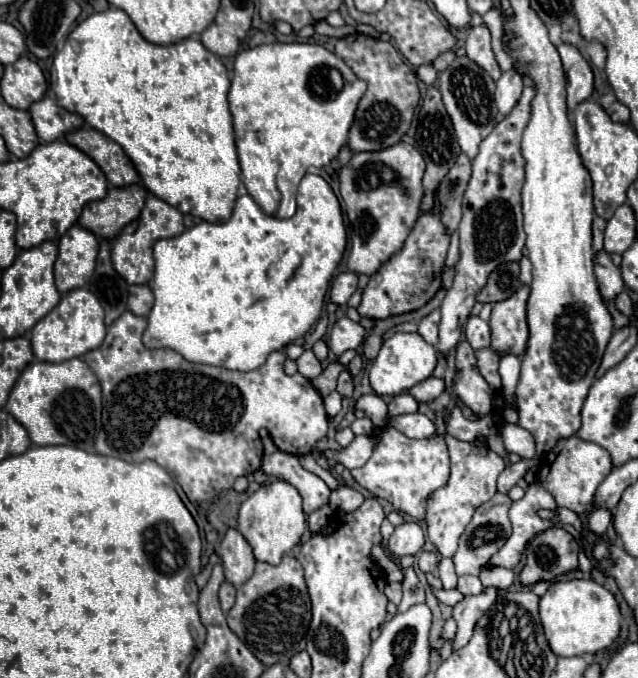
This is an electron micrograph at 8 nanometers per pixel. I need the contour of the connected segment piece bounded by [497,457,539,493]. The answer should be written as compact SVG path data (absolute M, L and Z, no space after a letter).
M535 457L535 459L521 459L519 463L515 463L515 465L511 465L511 463L507 463L507 467L505 467L505 471L499 475L499 479L497 479L497 491L499 493L509 493L509 489L513 487L513 485L517 485L517 481L525 475L525 471L531 467L531 465L537 465L539 463L539 459Z

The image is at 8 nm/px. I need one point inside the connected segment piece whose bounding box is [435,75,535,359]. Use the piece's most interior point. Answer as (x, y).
(491, 231)

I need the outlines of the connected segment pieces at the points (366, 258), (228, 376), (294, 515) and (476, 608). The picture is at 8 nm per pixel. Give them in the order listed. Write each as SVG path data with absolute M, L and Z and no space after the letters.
M403 141L381 151L355 153L341 169L341 197L345 201L345 213L351 229L351 253L347 261L349 271L373 275L379 265L403 247L421 213L419 203L423 199L423 173L425 161L421 153Z
M125 311L109 329L107 329L107 337L105 341L101 343L101 347L89 351L83 355L83 361L87 361L87 365L91 365L93 373L99 377L99 383L101 383L101 389L103 389L103 431L105 431L105 441L97 441L97 453L103 453L103 455L111 455L111 457L119 457L123 461L131 461L131 463L141 463L145 459L151 459L151 461L157 461L161 467L165 467L175 479L177 483L181 485L181 489L185 491L185 495L189 497L189 501L209 501L213 497L217 497L221 491L225 489L231 489L235 479L241 477L241 475L249 475L249 473L255 473L257 471L257 465L259 465L259 429L265 427L269 433L275 433L275 445L285 451L285 453L291 453L291 455L305 455L305 453L311 453L311 449L315 447L315 443L325 437L327 433L327 425L329 425L329 419L327 419L327 413L323 409L323 397L319 395L319 391L313 387L313 383L303 377L301 373L295 373L295 375L287 375L283 371L283 363L287 359L285 353L281 351L273 351L269 355L269 359L265 361L265 365L261 365L259 369L255 371L247 371L247 373L241 373L241 371L231 371L231 369L223 369L223 367L213 367L213 365L195 365L195 363L189 363L185 361L179 353L171 351L171 349L145 349L143 343L141 343L141 335L143 335L143 317L131 313L131 311Z
M273 481L259 487L247 501L243 501L237 517L237 531L247 539L257 561L279 565L281 557L291 551L307 527L307 515L301 509L301 497L293 485L287 481Z
M487 587L481 595L475 597L465 597L453 607L453 619L457 621L457 633L453 639L453 651L465 647L473 635L473 629L477 621L489 611L497 597L497 589Z

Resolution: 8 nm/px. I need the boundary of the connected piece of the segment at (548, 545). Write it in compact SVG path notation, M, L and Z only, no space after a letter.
M551 527L529 541L525 557L527 563L521 571L523 585L553 581L559 575L579 569L579 545L575 537L561 527Z

